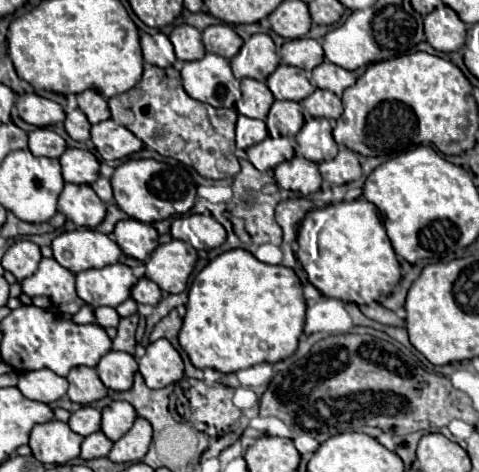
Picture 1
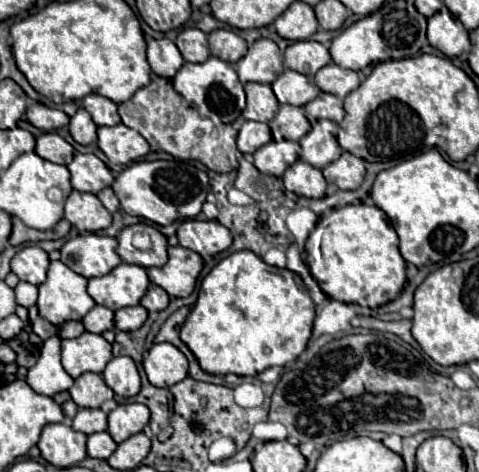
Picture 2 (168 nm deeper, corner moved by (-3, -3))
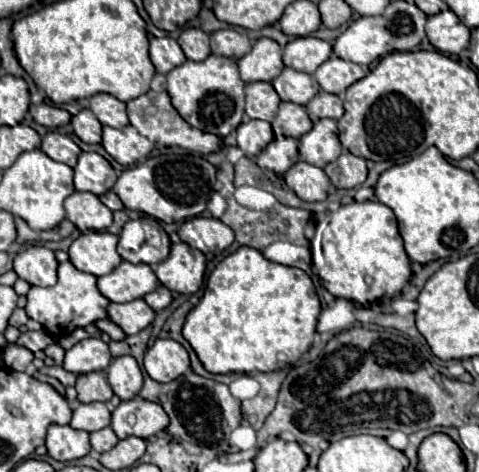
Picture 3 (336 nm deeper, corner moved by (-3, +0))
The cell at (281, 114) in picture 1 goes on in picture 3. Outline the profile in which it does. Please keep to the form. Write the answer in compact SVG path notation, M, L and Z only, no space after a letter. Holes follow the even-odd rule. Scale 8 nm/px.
M282 102L276 120L280 122L284 136L292 136L292 138L300 138L302 134L306 134L308 130L312 130L312 120L306 114L306 108L294 102Z

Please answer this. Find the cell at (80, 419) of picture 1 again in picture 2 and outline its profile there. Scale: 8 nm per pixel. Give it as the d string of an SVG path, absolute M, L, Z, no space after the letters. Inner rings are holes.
M80 409L72 419L72 429L86 435L106 431L106 427L108 427L106 413L100 409Z

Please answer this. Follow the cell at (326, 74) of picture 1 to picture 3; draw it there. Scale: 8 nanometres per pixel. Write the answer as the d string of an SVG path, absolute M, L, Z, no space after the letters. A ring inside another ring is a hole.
M332 54L314 74L320 88L330 94L342 94L350 84L364 78L364 68L360 64L348 62Z

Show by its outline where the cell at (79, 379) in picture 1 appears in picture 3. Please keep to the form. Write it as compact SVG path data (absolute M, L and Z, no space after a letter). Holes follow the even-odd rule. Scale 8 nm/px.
M100 372L80 374L76 380L76 392L80 402L108 402L112 398L112 388Z

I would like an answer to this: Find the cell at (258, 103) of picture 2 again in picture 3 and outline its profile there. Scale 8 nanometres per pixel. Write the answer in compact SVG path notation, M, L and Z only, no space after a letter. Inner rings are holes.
M250 82L244 86L244 90L246 90L246 114L250 118L272 122L280 106L280 96L272 88L272 84Z

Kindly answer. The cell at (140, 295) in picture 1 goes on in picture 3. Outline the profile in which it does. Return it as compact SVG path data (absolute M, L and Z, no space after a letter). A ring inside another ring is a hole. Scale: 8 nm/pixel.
M158 286L154 292L146 294L144 300L146 300L146 304L148 304L152 310L158 312L158 310L166 308L166 306L172 302L172 292L170 292L166 286Z

